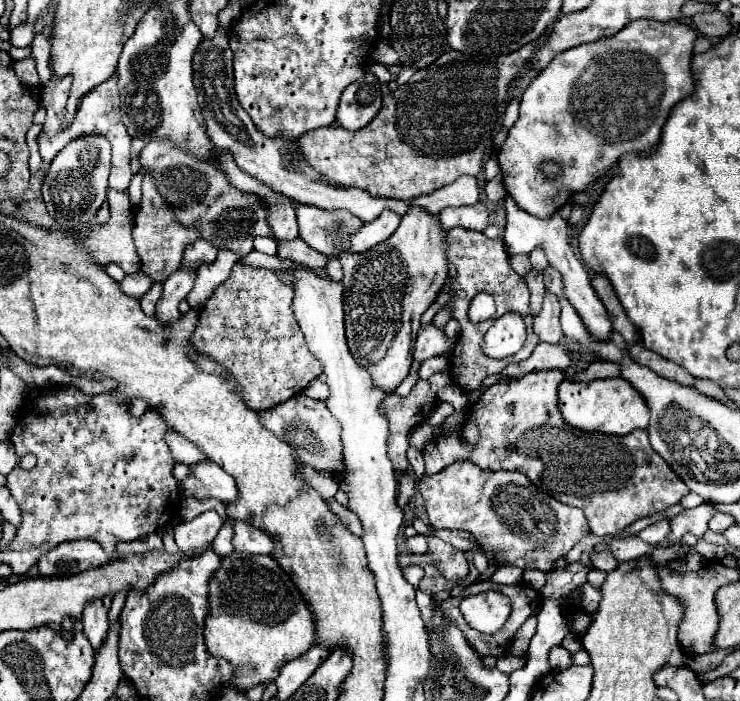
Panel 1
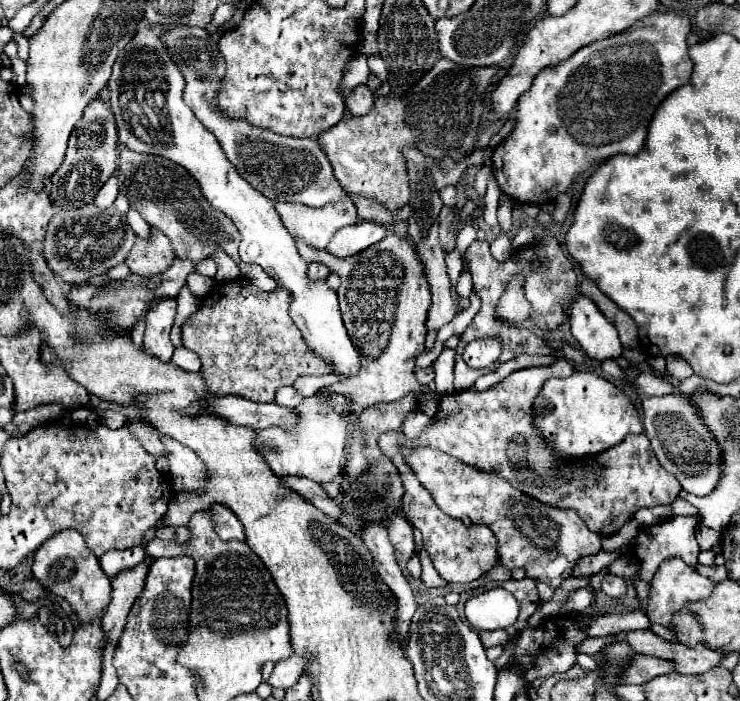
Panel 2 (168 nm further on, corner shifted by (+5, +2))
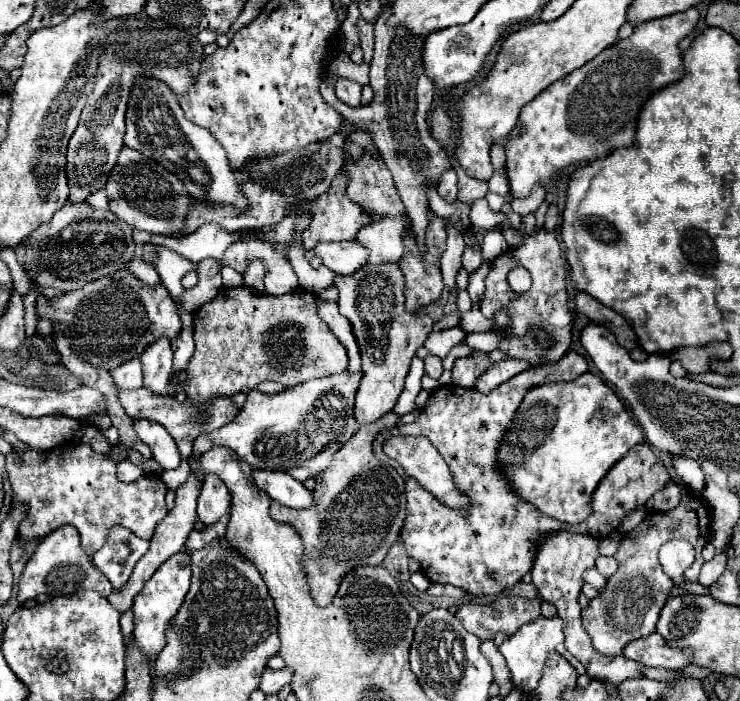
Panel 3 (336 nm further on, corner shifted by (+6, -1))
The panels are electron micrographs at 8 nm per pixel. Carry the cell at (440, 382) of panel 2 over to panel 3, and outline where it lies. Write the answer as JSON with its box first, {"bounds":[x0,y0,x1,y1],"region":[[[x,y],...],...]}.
{"bounds":[424,327,466,358],"region":[[[459,327],[430,333],[424,348],[439,358],[445,358],[453,346],[461,344],[466,338],[466,333]]]}

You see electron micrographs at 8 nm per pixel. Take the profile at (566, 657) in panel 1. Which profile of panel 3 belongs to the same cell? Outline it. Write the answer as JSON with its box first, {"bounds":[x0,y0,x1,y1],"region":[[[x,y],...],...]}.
{"bounds":[624,634,692,670],"region":[[[652,634],[652,636],[632,640],[632,644],[624,648],[624,658],[640,662],[644,666],[680,670],[690,664],[692,652],[670,648],[668,644],[664,644],[660,634]]]}

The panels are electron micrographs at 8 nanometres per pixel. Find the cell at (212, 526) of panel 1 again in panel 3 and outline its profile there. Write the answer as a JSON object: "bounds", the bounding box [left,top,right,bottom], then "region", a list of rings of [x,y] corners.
{"bounds":[92,524,148,588],"region":[[[116,524],[108,534],[106,544],[92,556],[92,560],[114,588],[122,588],[128,582],[134,564],[148,552],[148,548],[148,540],[138,538],[122,524]]]}

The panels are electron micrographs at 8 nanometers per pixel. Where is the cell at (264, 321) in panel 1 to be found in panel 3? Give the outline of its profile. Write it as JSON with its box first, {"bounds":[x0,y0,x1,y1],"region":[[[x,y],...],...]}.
{"bounds":[184,288,348,404],"region":[[[222,288],[220,294],[194,312],[194,342],[196,350],[188,364],[184,394],[188,400],[204,404],[220,396],[234,396],[242,386],[254,388],[264,380],[276,380],[282,386],[296,386],[312,378],[324,378],[348,368],[348,354],[340,340],[330,332],[328,324],[318,316],[312,292],[300,288],[282,296],[254,294],[248,288]]]}

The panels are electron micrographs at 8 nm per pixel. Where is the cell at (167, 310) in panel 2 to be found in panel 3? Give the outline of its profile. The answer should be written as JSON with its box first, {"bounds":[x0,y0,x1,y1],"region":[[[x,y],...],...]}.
{"bounds":[142,340,172,396],"region":[[[156,340],[156,344],[144,350],[142,374],[144,386],[150,388],[158,396],[166,396],[168,380],[172,376],[172,350],[168,340]]]}

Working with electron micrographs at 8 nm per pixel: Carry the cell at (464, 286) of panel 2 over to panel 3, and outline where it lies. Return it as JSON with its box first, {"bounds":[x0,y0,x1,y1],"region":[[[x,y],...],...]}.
{"bounds":[462,248,482,274],"region":[[[466,248],[464,250],[464,256],[462,256],[462,266],[468,274],[476,272],[482,264],[482,252],[480,250],[474,250],[474,248]]]}

